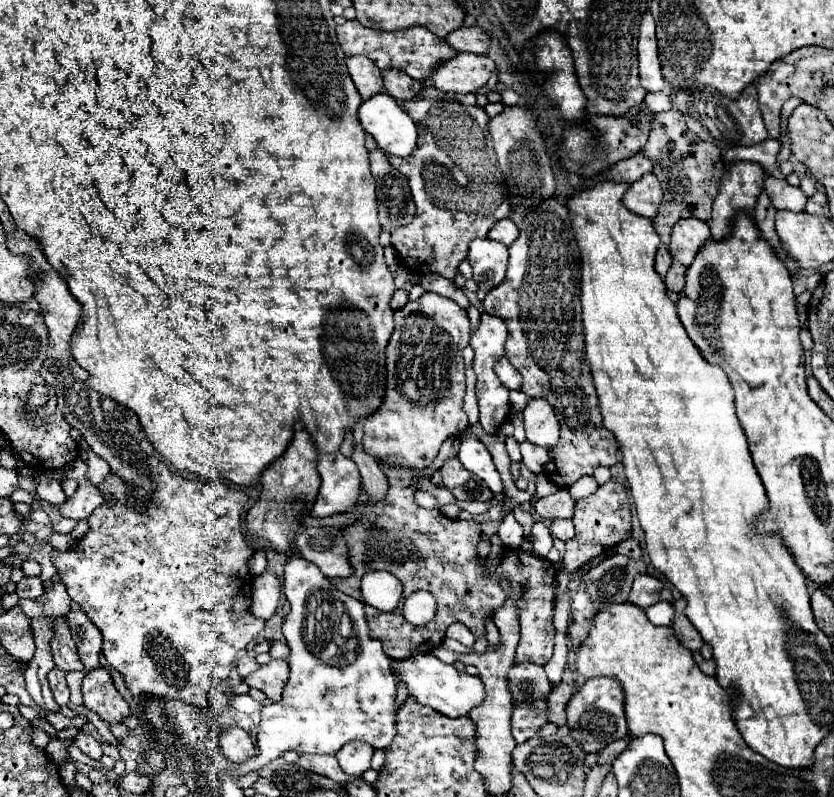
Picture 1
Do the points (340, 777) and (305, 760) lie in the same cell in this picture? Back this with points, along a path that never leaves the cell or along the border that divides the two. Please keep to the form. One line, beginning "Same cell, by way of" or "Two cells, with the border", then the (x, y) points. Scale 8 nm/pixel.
Same cell, by way of (324, 765)

